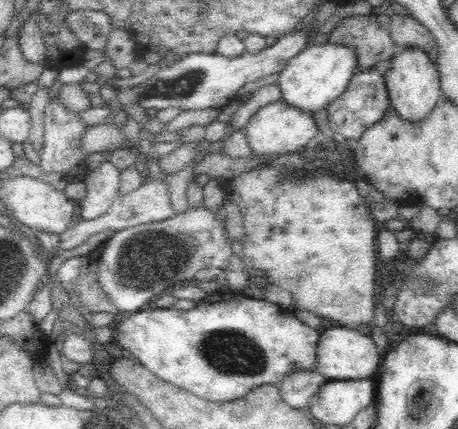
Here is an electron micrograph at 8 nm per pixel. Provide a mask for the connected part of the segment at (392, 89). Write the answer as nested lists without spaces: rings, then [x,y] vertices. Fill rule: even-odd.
[[[406,48],[402,54],[394,56],[396,60],[392,66],[384,72],[388,96],[392,102],[392,108],[396,110],[396,116],[402,122],[412,122],[420,124],[426,122],[436,108],[438,100],[442,98],[442,82],[440,82],[440,72],[438,68],[430,62],[428,54],[418,50],[418,48]]]

